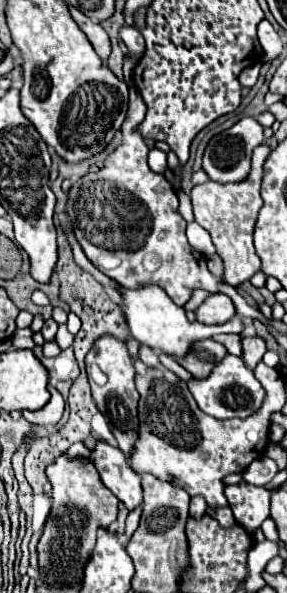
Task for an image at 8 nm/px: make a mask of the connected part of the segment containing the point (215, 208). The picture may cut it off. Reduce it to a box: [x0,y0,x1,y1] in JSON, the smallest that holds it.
[191,144,271,286]

